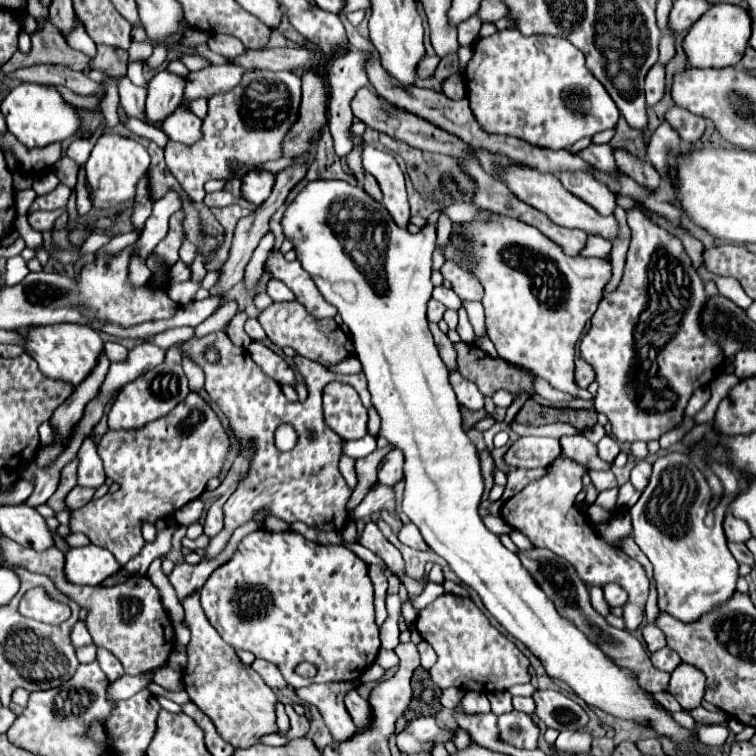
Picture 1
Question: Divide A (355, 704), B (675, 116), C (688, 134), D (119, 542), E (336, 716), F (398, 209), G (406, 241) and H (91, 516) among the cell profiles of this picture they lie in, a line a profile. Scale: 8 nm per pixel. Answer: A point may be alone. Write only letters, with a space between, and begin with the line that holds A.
A
B C
D H
E
F
G

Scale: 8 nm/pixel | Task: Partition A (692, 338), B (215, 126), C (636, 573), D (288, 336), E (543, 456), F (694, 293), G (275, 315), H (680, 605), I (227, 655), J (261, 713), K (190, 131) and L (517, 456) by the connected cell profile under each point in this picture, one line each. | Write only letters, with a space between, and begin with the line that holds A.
A F
B
C
D G
E L
H
I J
K

